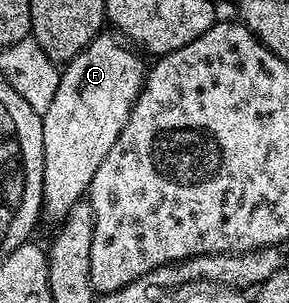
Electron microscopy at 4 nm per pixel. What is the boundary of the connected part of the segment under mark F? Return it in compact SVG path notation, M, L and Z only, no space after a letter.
M100 34L96 36L94 42L89 46L85 46L85 50L81 50L81 54L77 54L72 60L66 61L65 67L59 74L57 94L53 94L53 102L49 102L49 110L41 113L43 117L43 211L41 216L44 221L55 220L54 222L62 222L69 214L69 210L73 210L73 206L80 203L88 195L93 182L93 174L97 174L97 166L101 166L101 162L105 162L105 154L109 154L109 150L113 150L113 142L117 142L117 134L121 134L121 130L137 102L139 92L143 88L145 64L143 68L142 58L144 59L144 57L134 47L120 42L114 35L111 35L112 37L107 35Z

